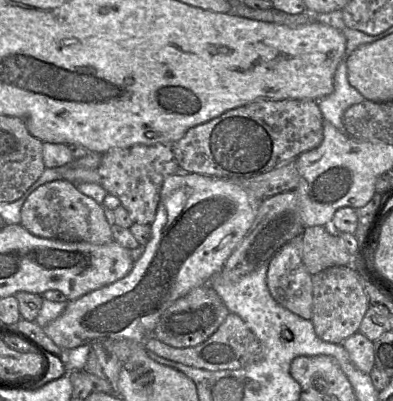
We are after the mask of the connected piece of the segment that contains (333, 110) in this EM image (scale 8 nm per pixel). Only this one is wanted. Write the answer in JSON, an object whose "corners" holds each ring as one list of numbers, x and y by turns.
{"corners":[[346,58,343,59,334,77,334,91,318,101,324,120,337,129,343,130,343,114,352,105,366,100,348,81]]}

